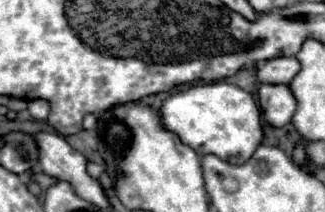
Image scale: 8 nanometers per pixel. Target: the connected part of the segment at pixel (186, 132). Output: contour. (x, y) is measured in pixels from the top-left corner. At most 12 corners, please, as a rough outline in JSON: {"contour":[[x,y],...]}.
{"contour":[[237,85],[169,95],[161,125],[199,155],[245,163],[261,113]]}

